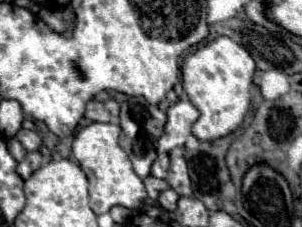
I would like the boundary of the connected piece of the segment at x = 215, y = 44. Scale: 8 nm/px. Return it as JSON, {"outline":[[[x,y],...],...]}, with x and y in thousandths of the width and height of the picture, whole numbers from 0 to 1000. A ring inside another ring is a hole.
{"outline":[[[752,159],[712,167],[639,238],[613,247],[606,291],[606,396],[652,467],[666,511],[639,546],[639,590],[659,617],[712,617],[772,581],[811,520],[831,467],[831,370],[844,326],[844,273],[831,238]]]}

